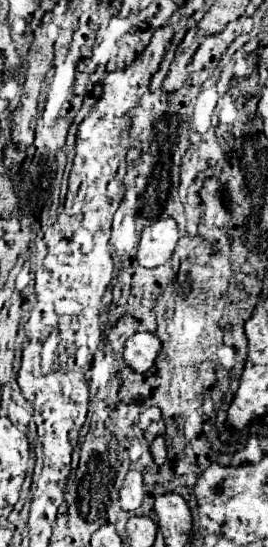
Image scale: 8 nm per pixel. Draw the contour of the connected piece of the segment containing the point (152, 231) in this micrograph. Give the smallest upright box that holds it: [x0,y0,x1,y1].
[138,219,180,267]

